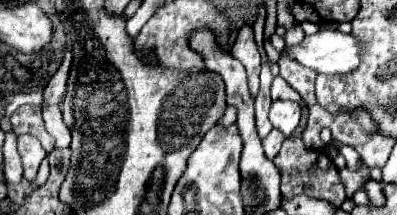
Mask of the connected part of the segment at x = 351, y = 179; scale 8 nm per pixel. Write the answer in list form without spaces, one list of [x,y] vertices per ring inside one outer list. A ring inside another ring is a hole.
[[[361,161],[361,169],[359,171],[349,171],[347,167],[341,171],[341,181],[345,185],[345,191],[347,191],[347,197],[351,199],[357,191],[361,191],[365,187],[367,181],[371,181],[371,173],[369,173],[369,167],[365,167],[365,163]]]

